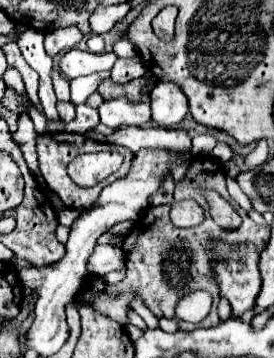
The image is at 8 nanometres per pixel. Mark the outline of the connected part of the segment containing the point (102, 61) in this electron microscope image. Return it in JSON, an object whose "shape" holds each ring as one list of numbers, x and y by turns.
{"shape":[[71,48,69,52,61,54,59,58,59,70,69,78,77,78,77,76,85,76,85,74,93,74,93,72,109,72,113,68,113,64,117,62,117,54,115,52,105,52,105,54,91,54,87,50,79,50,79,48]]}

